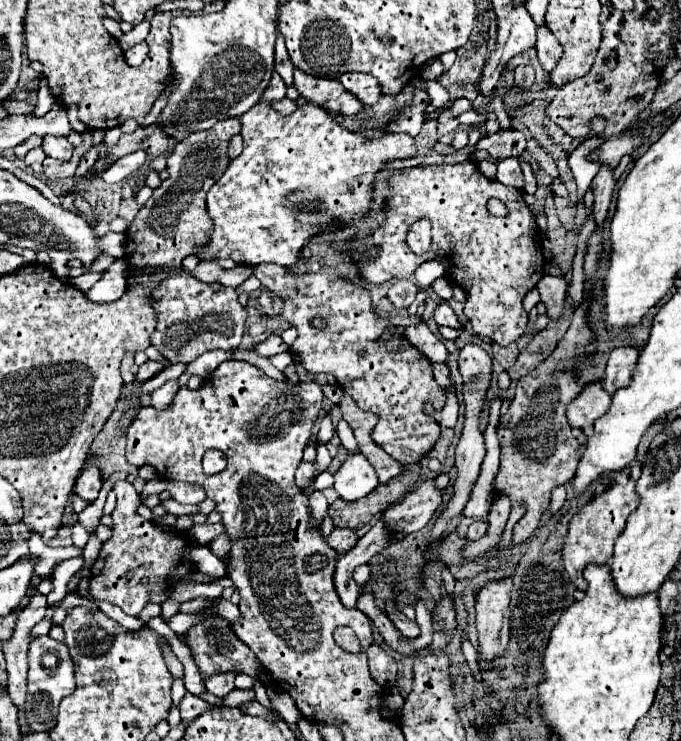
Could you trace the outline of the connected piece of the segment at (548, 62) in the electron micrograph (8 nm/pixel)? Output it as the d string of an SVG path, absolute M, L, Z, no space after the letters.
M546 26L536 28L536 52L546 72L548 68L554 68L556 60L560 58L560 44L556 44L556 38Z

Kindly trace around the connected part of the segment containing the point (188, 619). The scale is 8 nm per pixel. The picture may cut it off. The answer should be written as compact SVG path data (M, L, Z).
M176 614L176 616L170 618L168 626L180 636L180 634L184 634L184 632L190 628L190 624L194 624L196 620L198 620L198 618L192 616L192 614Z

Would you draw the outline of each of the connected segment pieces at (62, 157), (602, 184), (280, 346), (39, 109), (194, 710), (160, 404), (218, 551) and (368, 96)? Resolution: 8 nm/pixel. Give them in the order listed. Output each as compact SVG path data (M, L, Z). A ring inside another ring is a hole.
M44 136L42 150L46 152L46 156L56 158L60 162L68 162L70 156L72 156L70 142L66 138L60 138L60 136Z
M602 164L596 178L592 180L592 192L594 192L594 214L596 214L596 224L600 226L606 220L606 212L610 206L610 198L614 192L614 170L608 164Z
M270 334L264 342L250 348L250 352L258 354L258 356L274 356L274 354L284 352L284 350L288 350L288 346L282 342L282 338L278 334Z
M42 80L42 84L40 84L40 88L38 88L37 98L33 114L38 117L44 116L44 114L51 109L52 104L56 102L56 100L52 100L52 94L50 94L48 82L44 82L44 80Z
M186 692L184 694L184 698L180 700L180 714L182 714L182 720L188 724L188 722L192 722L200 712L204 712L204 710L208 710L208 708L212 708L208 702L204 702L200 696L194 696L194 694L190 694L190 692Z
M168 380L164 386L156 388L154 392L151 393L150 406L156 406L156 408L166 408L174 396L174 392L178 390L176 386L176 380Z
M220 534L218 538L214 538L212 542L210 542L210 552L212 554L216 554L216 556L224 556L226 554L226 550L230 548L230 540L228 540L228 536L224 536L224 534Z
M344 72L342 76L338 76L338 80L342 82L342 86L352 92L360 102L364 102L366 106L374 106L380 98L380 84L376 84L376 80L368 74L360 74L360 72Z

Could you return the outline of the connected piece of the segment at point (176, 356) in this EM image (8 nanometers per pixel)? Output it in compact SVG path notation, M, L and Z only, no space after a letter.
M180 272L164 280L160 294L156 294L156 302L160 304L160 318L150 342L170 364L188 364L210 350L232 350L242 340L248 314L238 302L234 288L226 288L218 282L206 284L188 272Z

